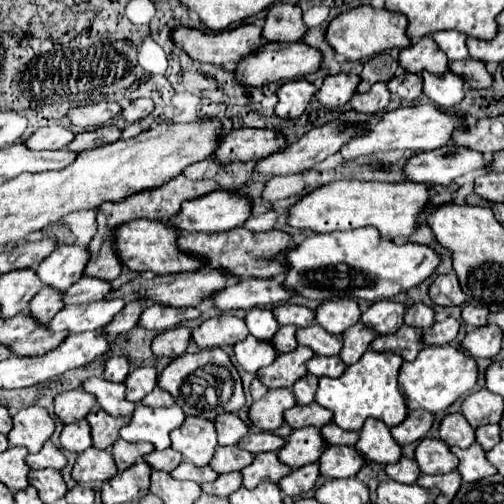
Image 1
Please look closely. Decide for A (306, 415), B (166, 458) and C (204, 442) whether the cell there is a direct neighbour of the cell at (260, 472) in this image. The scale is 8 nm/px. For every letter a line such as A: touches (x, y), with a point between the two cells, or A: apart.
A: apart
B: apart
C: apart

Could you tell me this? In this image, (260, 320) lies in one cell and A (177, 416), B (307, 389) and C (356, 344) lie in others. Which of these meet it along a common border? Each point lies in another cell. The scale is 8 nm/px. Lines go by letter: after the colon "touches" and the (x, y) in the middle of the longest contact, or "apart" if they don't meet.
A: apart
B: apart
C: apart

